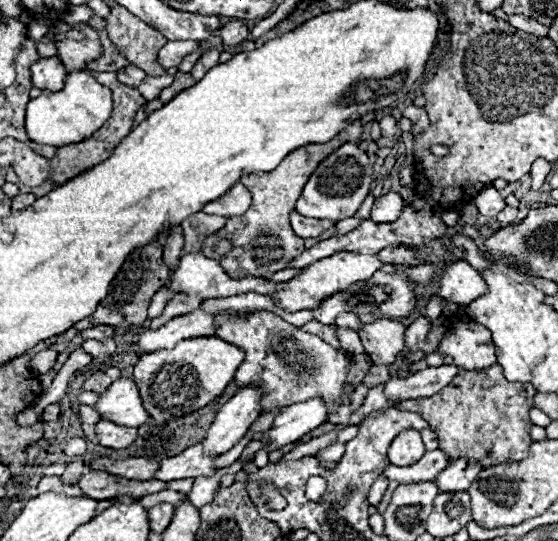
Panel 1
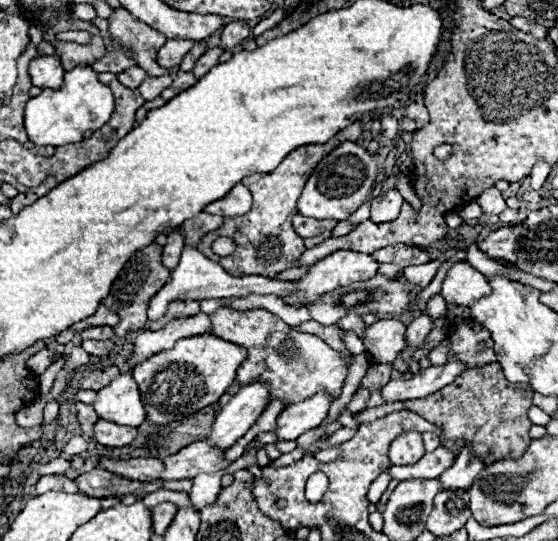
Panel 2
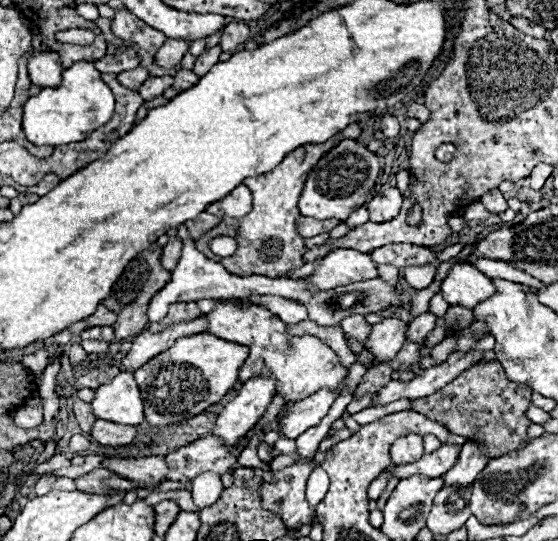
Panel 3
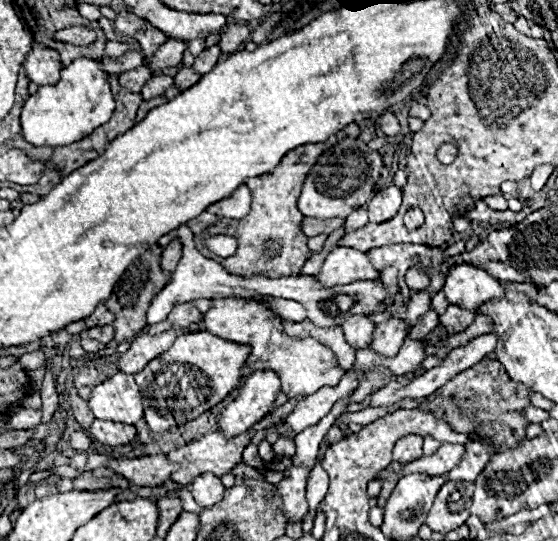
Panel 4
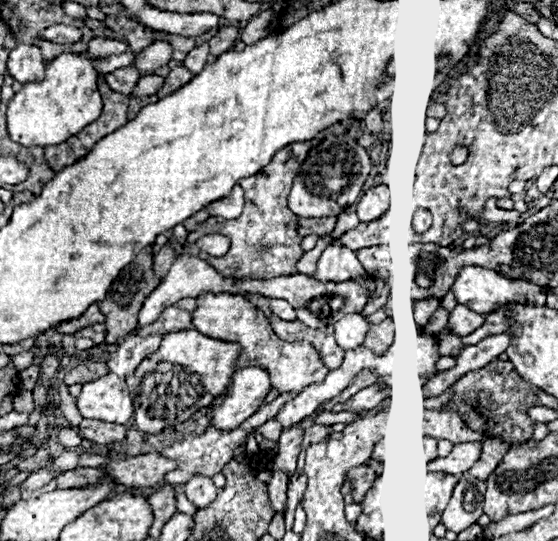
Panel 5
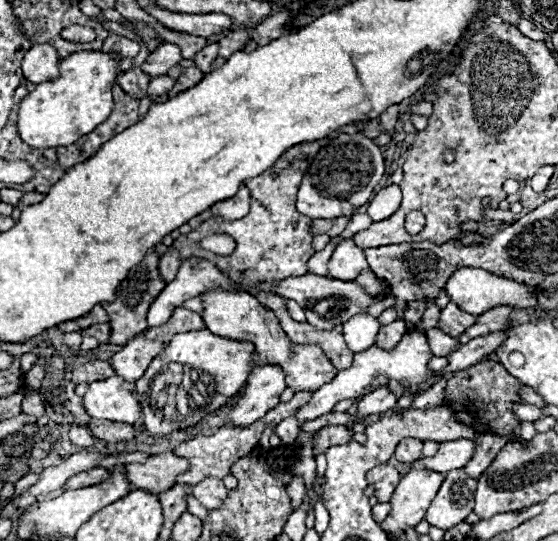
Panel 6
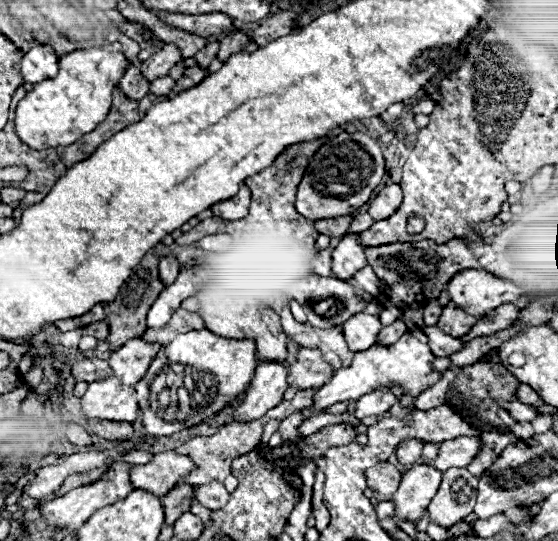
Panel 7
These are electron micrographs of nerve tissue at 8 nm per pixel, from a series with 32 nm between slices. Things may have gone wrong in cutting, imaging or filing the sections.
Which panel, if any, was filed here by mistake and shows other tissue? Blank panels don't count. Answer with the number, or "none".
none

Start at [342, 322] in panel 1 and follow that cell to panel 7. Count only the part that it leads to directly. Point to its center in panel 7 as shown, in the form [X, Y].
[361, 332]

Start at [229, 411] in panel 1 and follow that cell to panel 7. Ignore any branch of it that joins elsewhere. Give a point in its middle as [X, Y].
[267, 389]

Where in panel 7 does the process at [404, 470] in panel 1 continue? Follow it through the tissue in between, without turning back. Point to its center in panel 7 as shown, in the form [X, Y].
[459, 453]

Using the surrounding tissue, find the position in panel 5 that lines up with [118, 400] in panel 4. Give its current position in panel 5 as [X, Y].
[109, 400]

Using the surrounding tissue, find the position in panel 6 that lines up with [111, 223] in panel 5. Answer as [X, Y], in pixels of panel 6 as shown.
[117, 223]

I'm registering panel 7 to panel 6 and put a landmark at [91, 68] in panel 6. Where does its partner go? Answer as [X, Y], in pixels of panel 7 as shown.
[91, 68]

